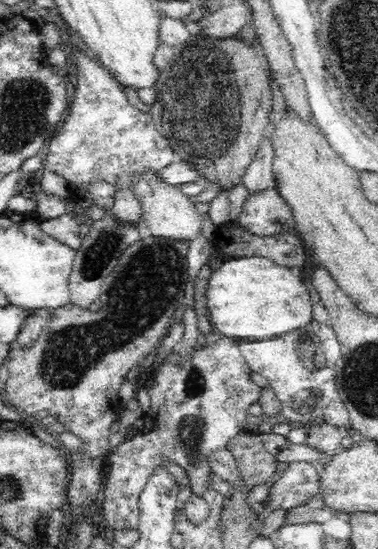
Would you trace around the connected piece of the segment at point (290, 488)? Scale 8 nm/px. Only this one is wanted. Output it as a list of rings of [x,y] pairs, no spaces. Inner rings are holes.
[[[294,461],[270,487],[270,493],[258,513],[258,521],[252,526],[264,523],[265,517],[276,508],[288,508],[305,505],[318,497],[319,474],[312,463]]]

